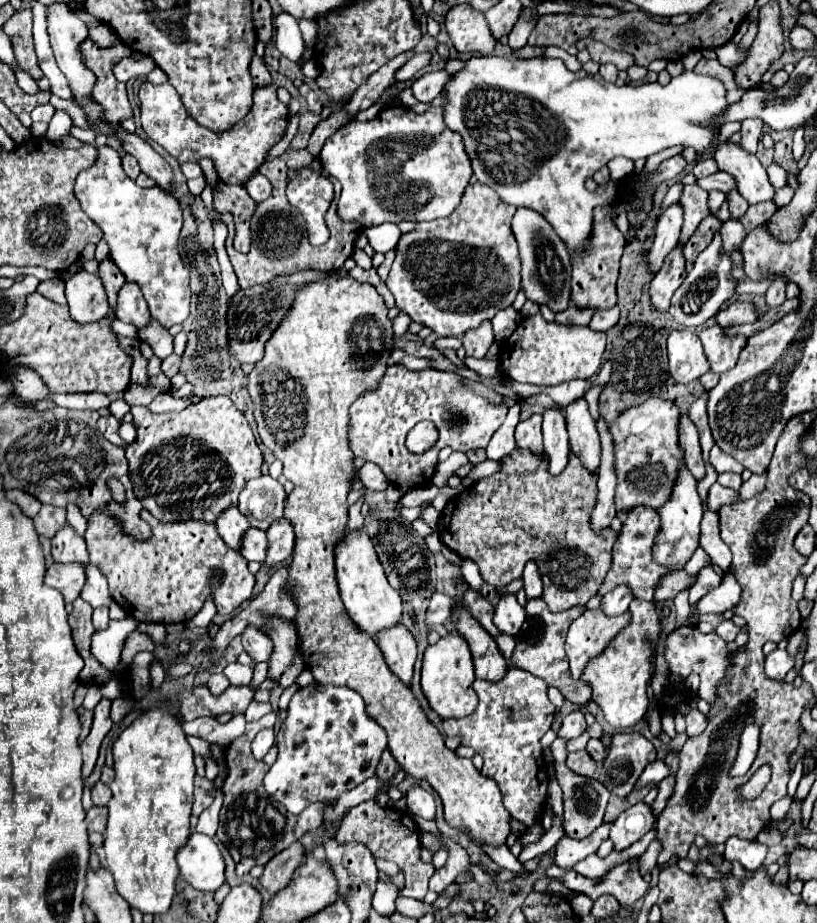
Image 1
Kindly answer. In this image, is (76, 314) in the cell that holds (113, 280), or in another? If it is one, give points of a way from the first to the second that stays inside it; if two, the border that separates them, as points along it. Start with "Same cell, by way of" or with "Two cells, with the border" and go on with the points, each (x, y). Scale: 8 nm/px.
Two cells, with the border (98, 274), (101, 277), (101, 280), (103, 281), (108, 296), (110, 311), (112, 313)

